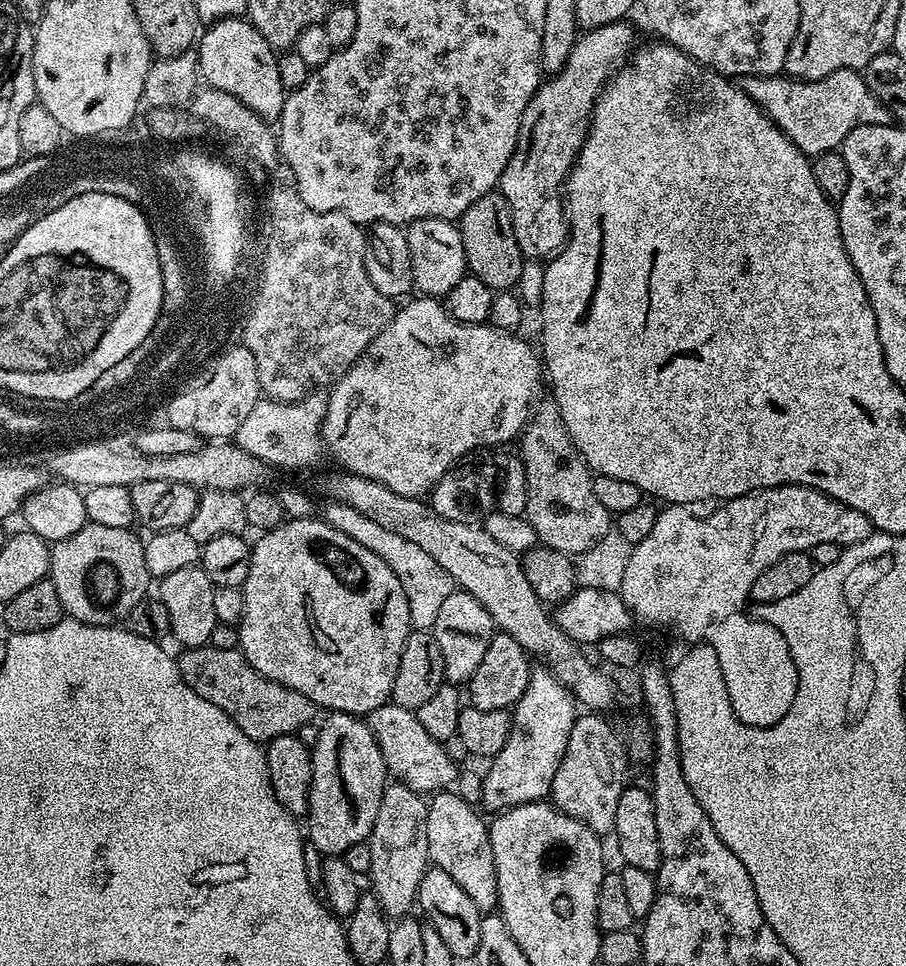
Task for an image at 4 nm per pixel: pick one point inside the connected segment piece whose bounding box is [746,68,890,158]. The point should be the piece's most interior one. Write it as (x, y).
(816, 115)

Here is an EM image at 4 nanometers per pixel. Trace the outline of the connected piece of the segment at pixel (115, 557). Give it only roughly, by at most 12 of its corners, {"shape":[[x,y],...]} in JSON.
{"shape":[[87,523],[51,547],[77,623],[119,623],[147,595],[143,541]]}

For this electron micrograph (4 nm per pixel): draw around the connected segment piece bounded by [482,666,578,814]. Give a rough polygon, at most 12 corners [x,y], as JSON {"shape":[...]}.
{"shape":[[530,674],[506,746],[483,773],[492,814],[543,801],[578,701]]}

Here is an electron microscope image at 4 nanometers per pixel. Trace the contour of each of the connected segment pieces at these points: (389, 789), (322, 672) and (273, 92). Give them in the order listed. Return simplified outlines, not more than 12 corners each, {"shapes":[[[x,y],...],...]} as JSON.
{"shapes":[[[385,783],[370,890],[389,918],[417,907],[428,805]],[[323,518],[251,545],[239,649],[320,710],[389,703],[410,602]],[[247,18],[217,20],[198,76],[272,122],[284,105],[277,49]]]}

